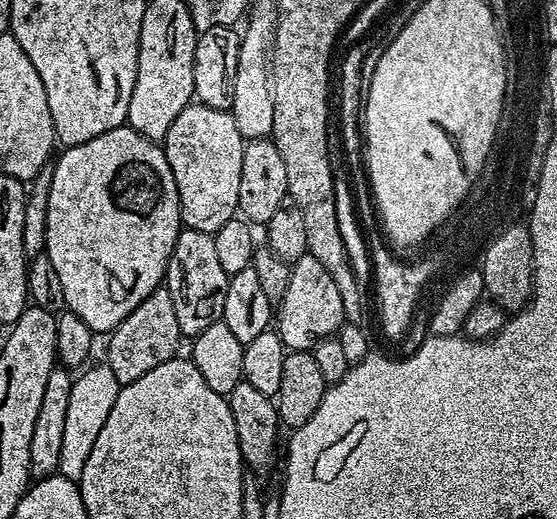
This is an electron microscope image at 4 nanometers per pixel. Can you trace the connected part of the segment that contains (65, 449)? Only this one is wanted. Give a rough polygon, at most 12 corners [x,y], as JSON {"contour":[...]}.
{"contour":[[100,361],[72,380],[58,471],[77,481],[122,386]]}

